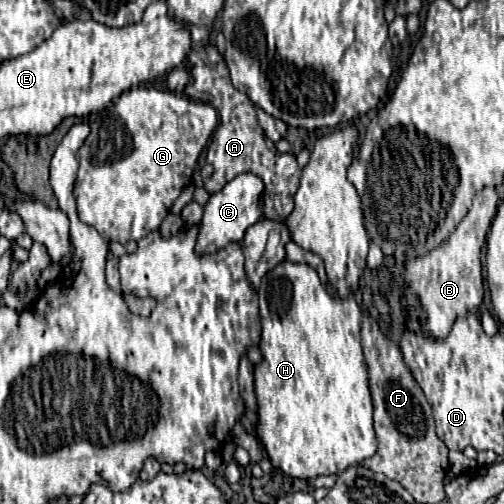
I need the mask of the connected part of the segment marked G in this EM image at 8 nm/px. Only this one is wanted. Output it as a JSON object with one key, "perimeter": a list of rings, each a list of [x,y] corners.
{"perimeter":[[[134,87],[124,91],[104,113],[90,125],[92,131],[78,151],[80,169],[76,173],[74,197],[78,203],[78,217],[82,223],[94,227],[106,243],[140,241],[150,231],[156,231],[170,213],[172,203],[180,191],[190,183],[196,161],[206,147],[212,131],[218,125],[216,109],[212,105],[192,101],[166,89]]]}

